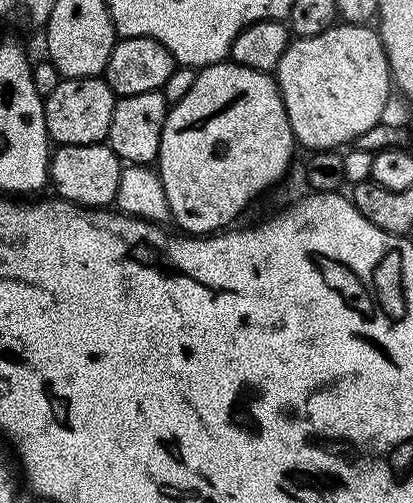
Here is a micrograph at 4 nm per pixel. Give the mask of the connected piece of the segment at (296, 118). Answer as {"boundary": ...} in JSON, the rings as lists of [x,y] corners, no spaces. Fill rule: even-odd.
{"boundary":[[[343,22],[327,28],[322,34],[293,39],[286,54],[282,54],[274,79],[280,85],[280,96],[297,145],[304,147],[305,144],[308,150],[336,150],[341,147],[339,144],[351,145],[359,135],[381,123],[383,116],[380,115],[388,104],[388,91],[394,88],[379,31],[372,26]]]}

